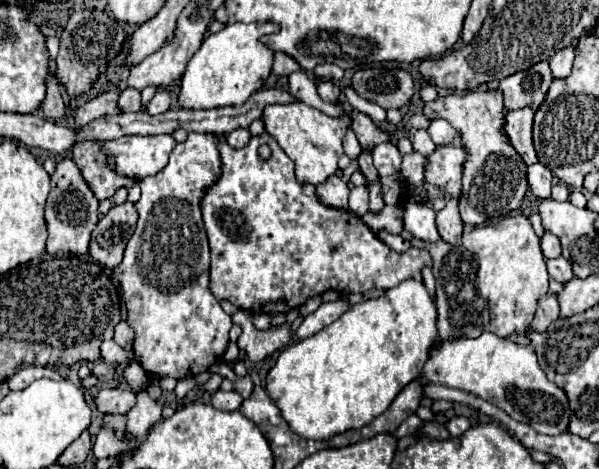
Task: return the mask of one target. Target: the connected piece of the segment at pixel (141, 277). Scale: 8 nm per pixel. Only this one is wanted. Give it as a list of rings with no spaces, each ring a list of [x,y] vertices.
[[[191,132],[185,142],[177,144],[169,156],[169,164],[155,176],[141,180],[141,198],[135,204],[139,220],[133,238],[125,248],[123,262],[113,270],[113,278],[121,288],[123,302],[127,306],[127,322],[135,330],[133,350],[139,356],[145,370],[171,378],[187,378],[207,372],[215,362],[223,358],[229,344],[231,316],[223,312],[221,304],[209,292],[209,244],[203,226],[201,200],[203,192],[219,180],[221,156],[219,144],[223,136],[211,136]]]

